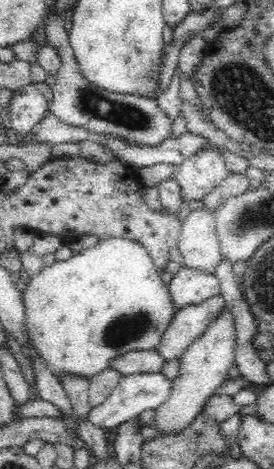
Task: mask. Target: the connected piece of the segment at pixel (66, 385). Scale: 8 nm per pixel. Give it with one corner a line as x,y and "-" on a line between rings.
64,375
60,377
59,383
62,390
67,393
75,412
74,418
64,418
67,422
66,426
68,430
75,431
76,421
82,417
88,418
88,413
91,411
89,405
90,381
82,375

